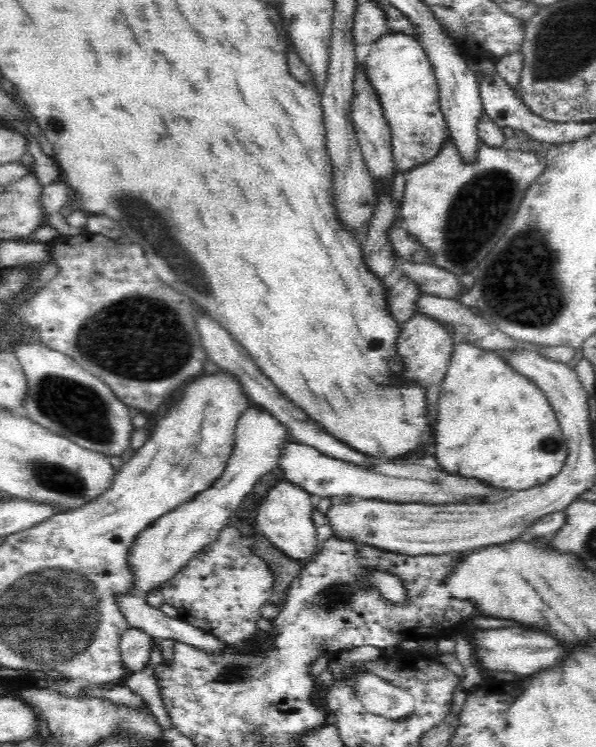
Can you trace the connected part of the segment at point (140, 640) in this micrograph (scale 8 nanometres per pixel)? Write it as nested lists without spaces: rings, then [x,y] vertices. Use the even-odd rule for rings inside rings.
[[[127,628],[121,636],[122,664],[128,673],[140,672],[153,660],[153,638],[139,628]]]

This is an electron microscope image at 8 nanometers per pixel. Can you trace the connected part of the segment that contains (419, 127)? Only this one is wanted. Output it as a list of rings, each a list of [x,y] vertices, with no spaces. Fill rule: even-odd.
[[[388,31],[364,50],[364,56],[364,62],[359,66],[366,73],[370,85],[374,87],[382,105],[383,115],[390,127],[395,171],[412,170],[430,162],[430,159],[442,150],[442,144],[450,136],[450,130],[440,108],[438,81],[436,81],[432,63],[428,60],[422,43],[408,33]]]

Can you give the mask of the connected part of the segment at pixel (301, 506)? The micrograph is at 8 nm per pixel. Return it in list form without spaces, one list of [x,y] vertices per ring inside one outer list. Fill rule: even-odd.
[[[284,480],[276,484],[258,506],[256,528],[260,528],[261,534],[286,556],[300,561],[310,558],[318,548],[316,526],[311,517],[314,508],[316,508],[316,500],[311,494],[290,483],[289,480]]]

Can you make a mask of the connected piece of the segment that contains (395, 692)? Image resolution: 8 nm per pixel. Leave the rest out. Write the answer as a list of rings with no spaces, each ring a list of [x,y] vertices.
[[[360,672],[356,676],[355,694],[367,712],[380,715],[388,720],[410,718],[416,709],[410,691],[386,682],[383,678]]]

